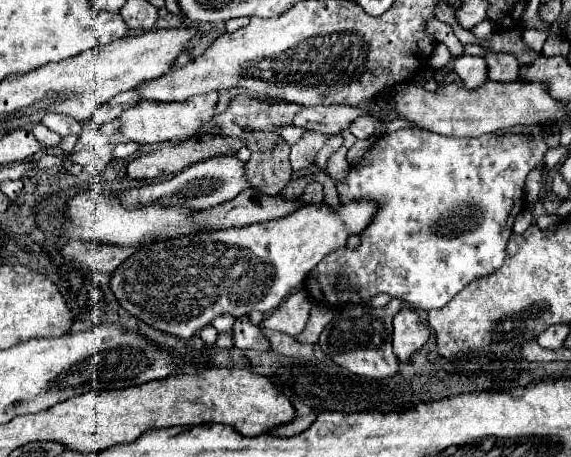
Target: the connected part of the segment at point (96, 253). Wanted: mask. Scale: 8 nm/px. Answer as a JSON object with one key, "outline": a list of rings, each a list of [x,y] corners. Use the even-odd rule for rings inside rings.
{"outline":[[[67,242],[61,250],[65,260],[75,260],[85,268],[93,268],[99,272],[111,274],[115,266],[119,266],[133,250],[137,248],[119,248],[119,246],[99,246],[91,242]]]}

